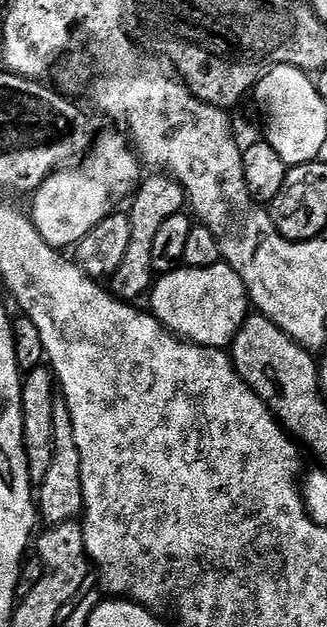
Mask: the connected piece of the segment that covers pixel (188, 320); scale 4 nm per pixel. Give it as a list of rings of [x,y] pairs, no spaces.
[[[223,261],[208,268],[183,265],[171,270],[153,283],[149,298],[148,310],[154,319],[174,337],[192,342],[195,346],[229,347],[252,310],[244,280],[240,280],[233,268]]]

